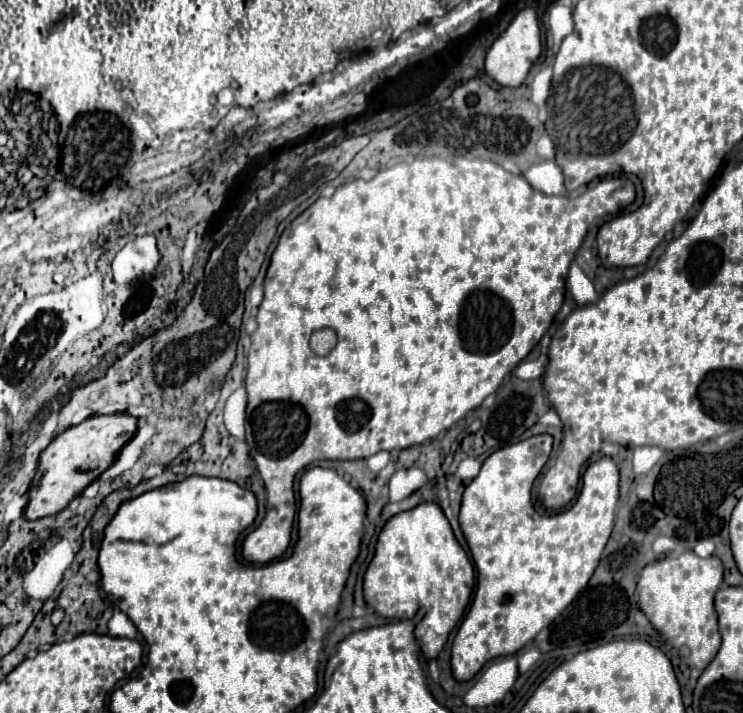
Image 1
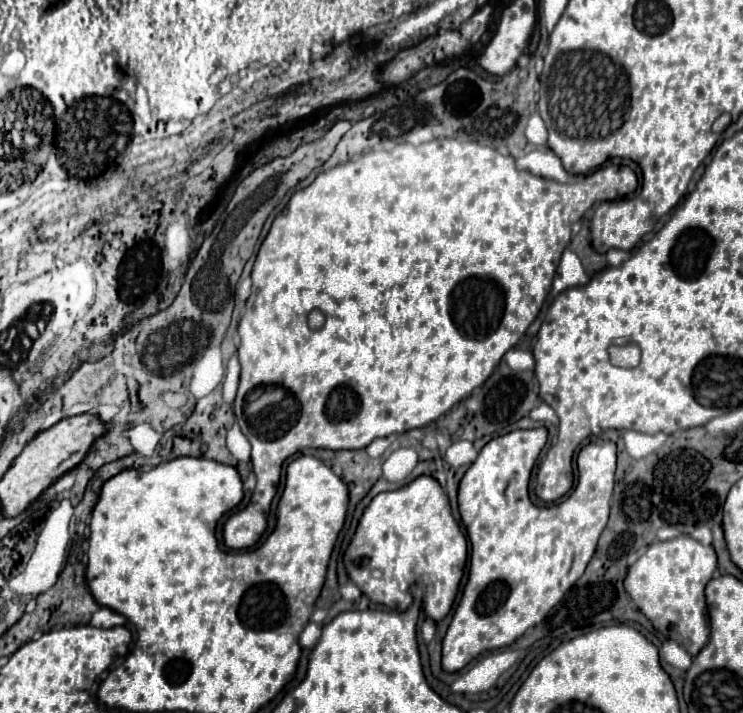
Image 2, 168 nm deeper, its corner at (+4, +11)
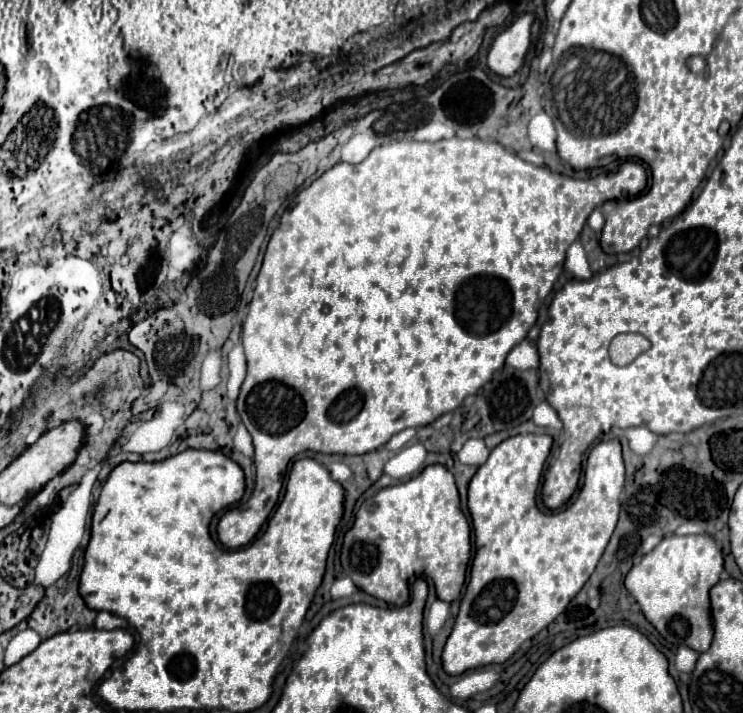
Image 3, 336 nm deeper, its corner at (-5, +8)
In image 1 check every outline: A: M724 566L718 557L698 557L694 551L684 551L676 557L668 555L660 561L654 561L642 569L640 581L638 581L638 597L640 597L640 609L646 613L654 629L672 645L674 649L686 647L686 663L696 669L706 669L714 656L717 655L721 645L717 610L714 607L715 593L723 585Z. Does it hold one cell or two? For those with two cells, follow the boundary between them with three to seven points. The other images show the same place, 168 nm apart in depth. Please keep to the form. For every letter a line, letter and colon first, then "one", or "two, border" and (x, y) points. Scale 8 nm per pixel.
A: one

